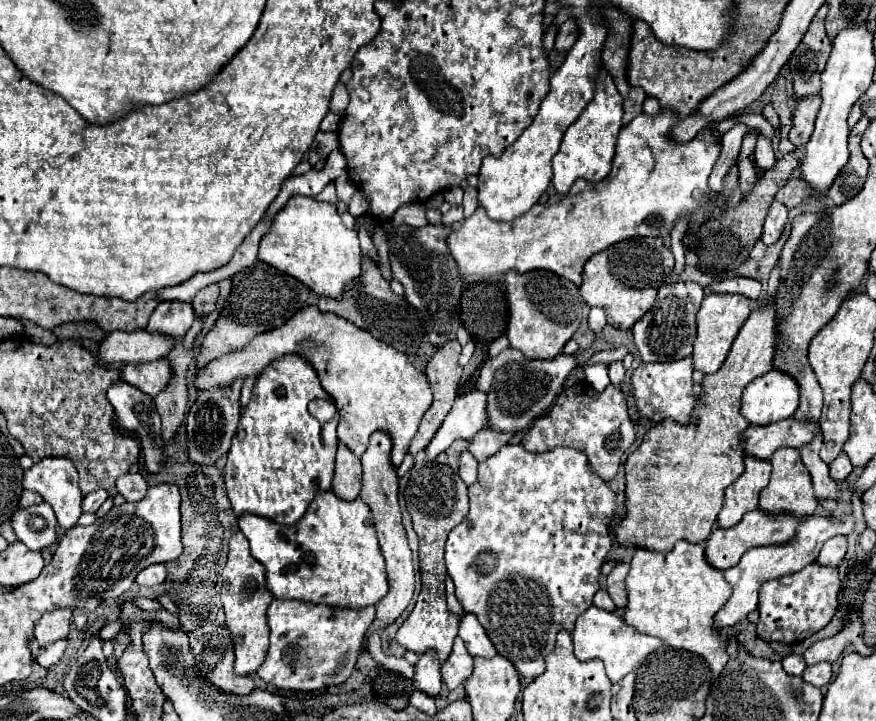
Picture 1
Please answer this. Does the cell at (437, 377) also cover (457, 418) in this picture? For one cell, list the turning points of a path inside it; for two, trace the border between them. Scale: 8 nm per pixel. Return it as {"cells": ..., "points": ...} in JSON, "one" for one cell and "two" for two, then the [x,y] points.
{"cells":"two","points":[[426,448],[442,426],[448,413],[452,410],[453,404],[460,393]]}

